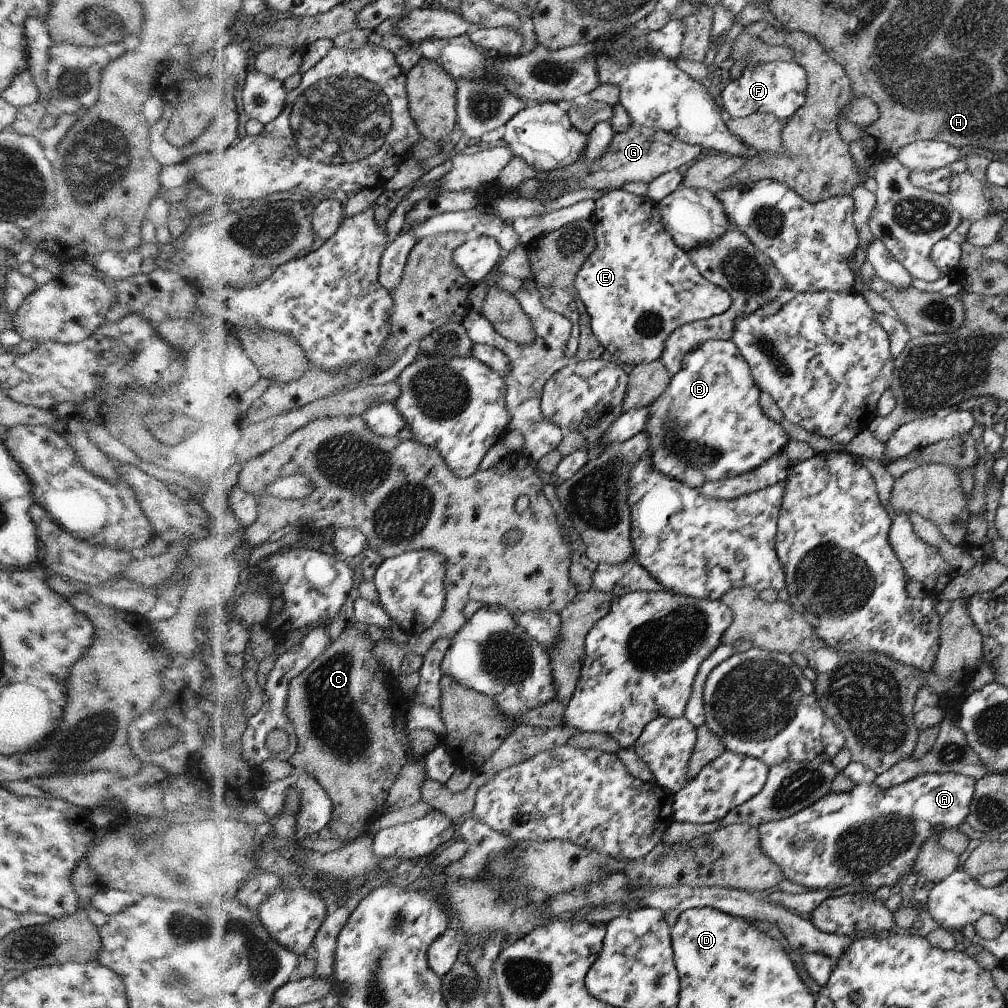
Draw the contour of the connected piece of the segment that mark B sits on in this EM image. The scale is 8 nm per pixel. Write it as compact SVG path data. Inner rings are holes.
M709 340L702 342L696 349L692 350L686 358L684 358L684 368L678 374L674 374L670 378L670 384L668 388L649 406L649 421L645 426L645 430L649 434L649 452L654 468L657 471L662 471L662 474L669 475L674 480L686 483L688 486L694 489L701 488L705 482L726 480L730 477L736 478L737 476L752 472L759 466L765 464L766 461L770 461L775 454L783 452L785 444L789 441L789 436L786 431L782 429L780 422L774 422L770 420L761 409L759 398L761 393L761 387L759 387L753 380L752 368L749 363L746 362L741 350L732 341L726 340Z

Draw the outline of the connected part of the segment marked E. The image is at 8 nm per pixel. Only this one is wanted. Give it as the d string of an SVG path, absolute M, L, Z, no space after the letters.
M614 189L607 194L601 196L595 201L596 210L592 216L592 220L596 223L597 250L577 274L575 282L578 291L577 301L581 302L590 316L590 326L592 332L596 336L596 340L608 351L611 356L614 356L620 364L630 364L630 366L638 366L642 363L657 361L665 352L665 346L668 344L669 336L674 330L688 324L688 322L698 321L700 319L708 320L710 317L722 314L730 308L732 298L728 290L724 287L715 285L714 282L706 279L701 271L697 269L696 264L689 258L689 255L682 250L680 246L673 240L673 236L666 231L665 224L662 223L661 210L646 197L638 197L625 189Z

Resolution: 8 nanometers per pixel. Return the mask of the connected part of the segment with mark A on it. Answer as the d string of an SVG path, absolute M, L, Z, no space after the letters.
M926 773L915 776L906 782L887 788L886 790L882 790L875 782L871 782L855 784L848 792L833 793L830 791L814 802L814 804L808 805L792 816L762 823L758 826L761 850L776 863L776 866L783 872L783 878L788 880L788 882L791 881L794 884L800 884L800 886L808 888L809 891L838 890L838 888L846 888L846 886L854 886L854 888L862 888L864 886L865 889L876 890L882 886L894 886L904 876L912 872L923 842L926 842L933 835L940 835L944 830L950 830L950 828L958 829L958 826L967 820L967 816L972 808L972 800L976 792L977 781L975 778L954 773Z

